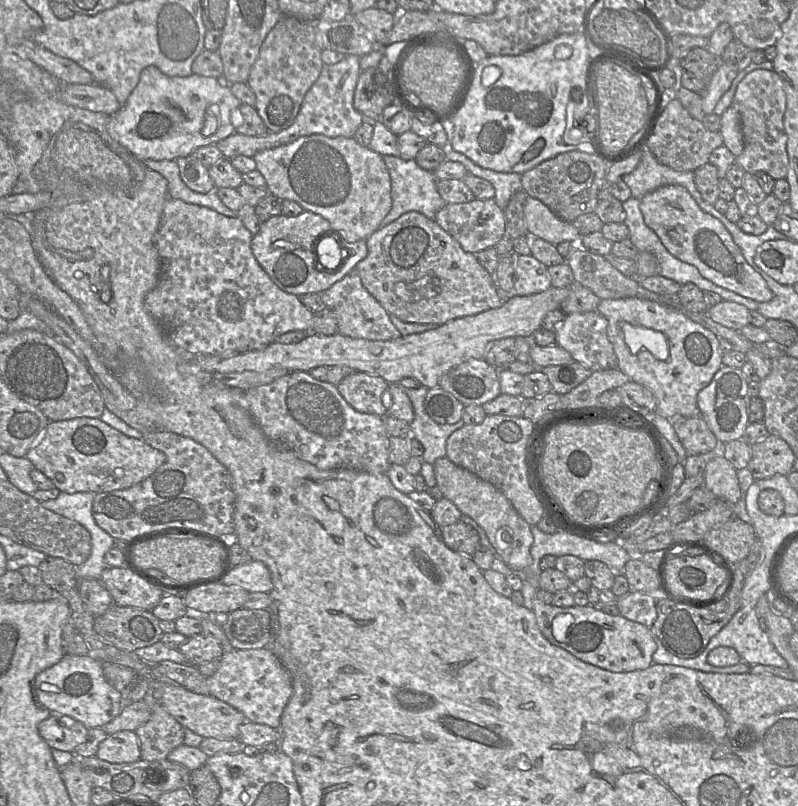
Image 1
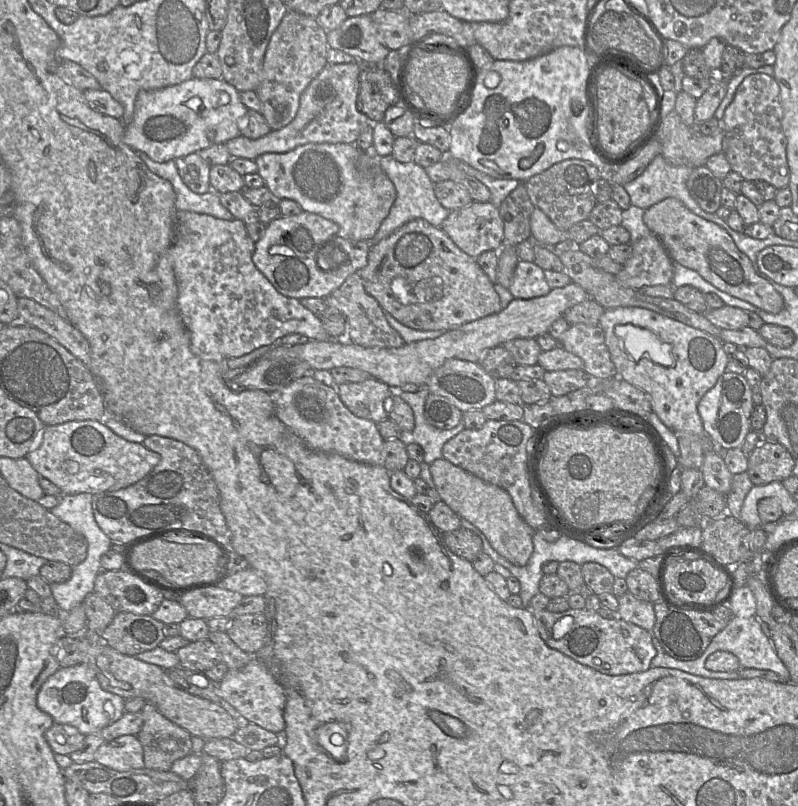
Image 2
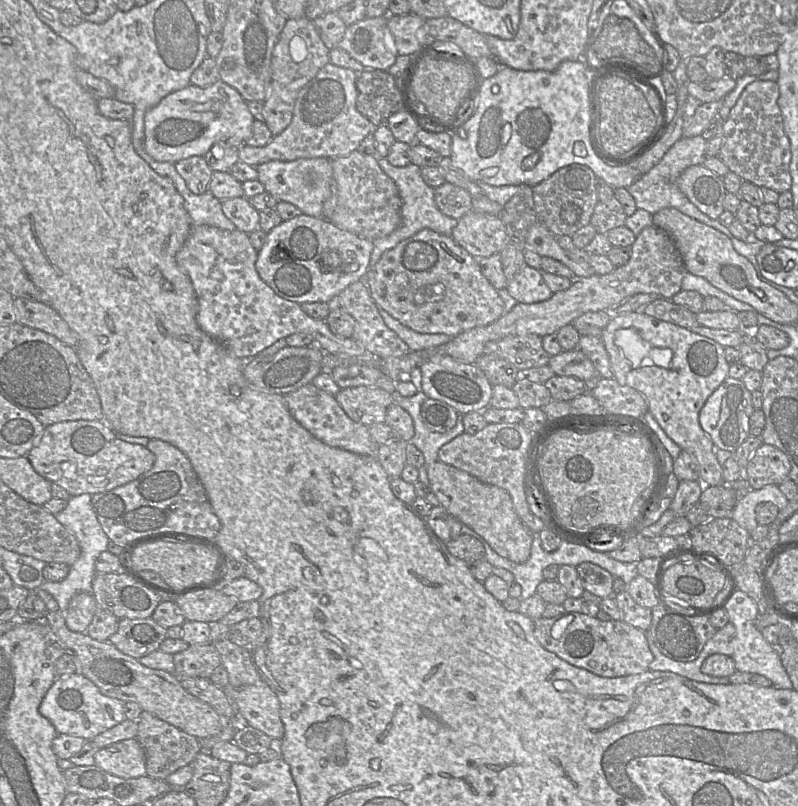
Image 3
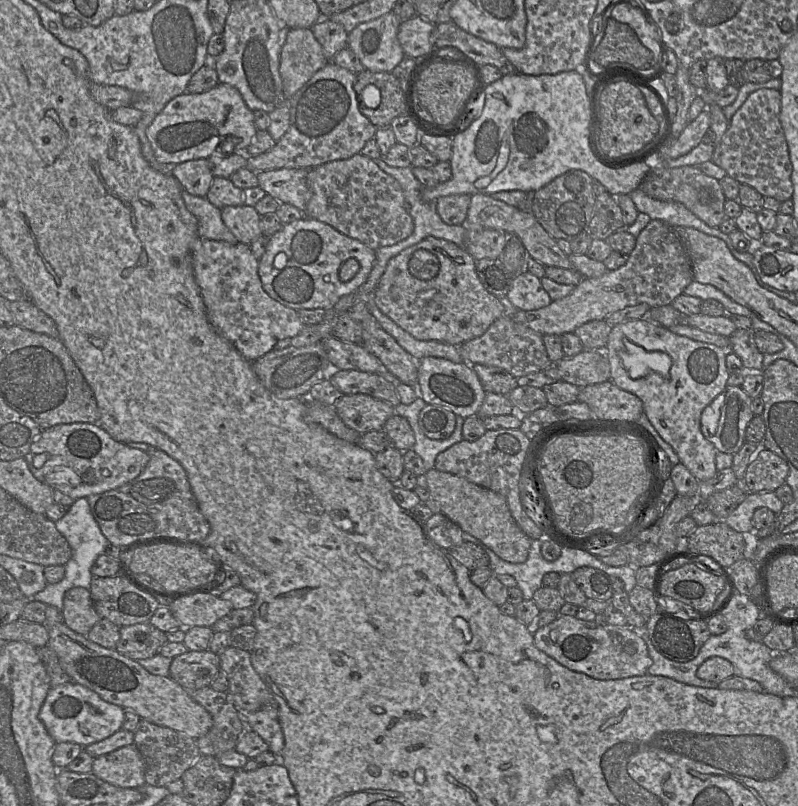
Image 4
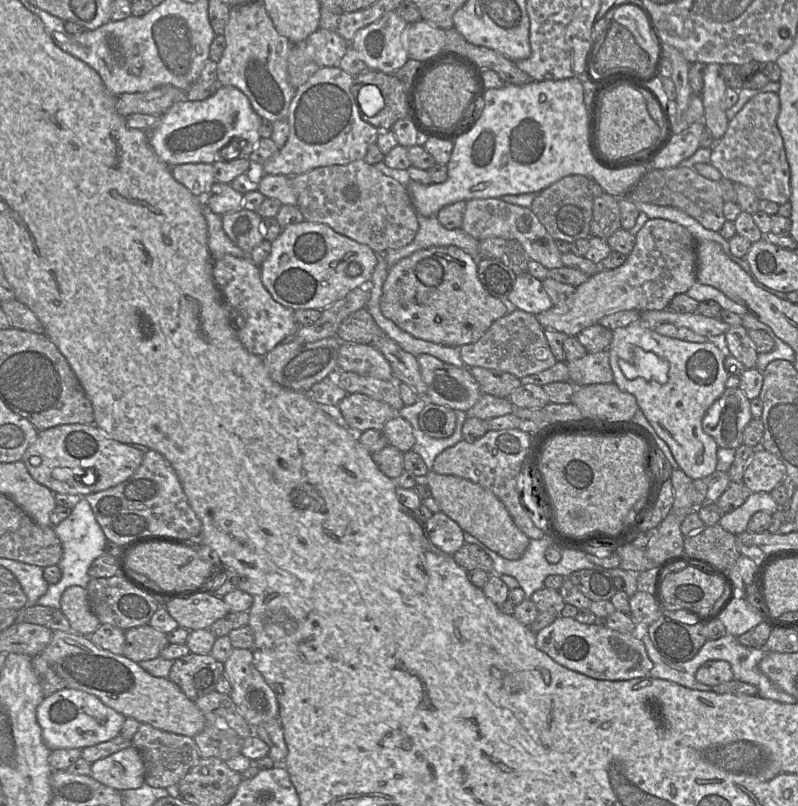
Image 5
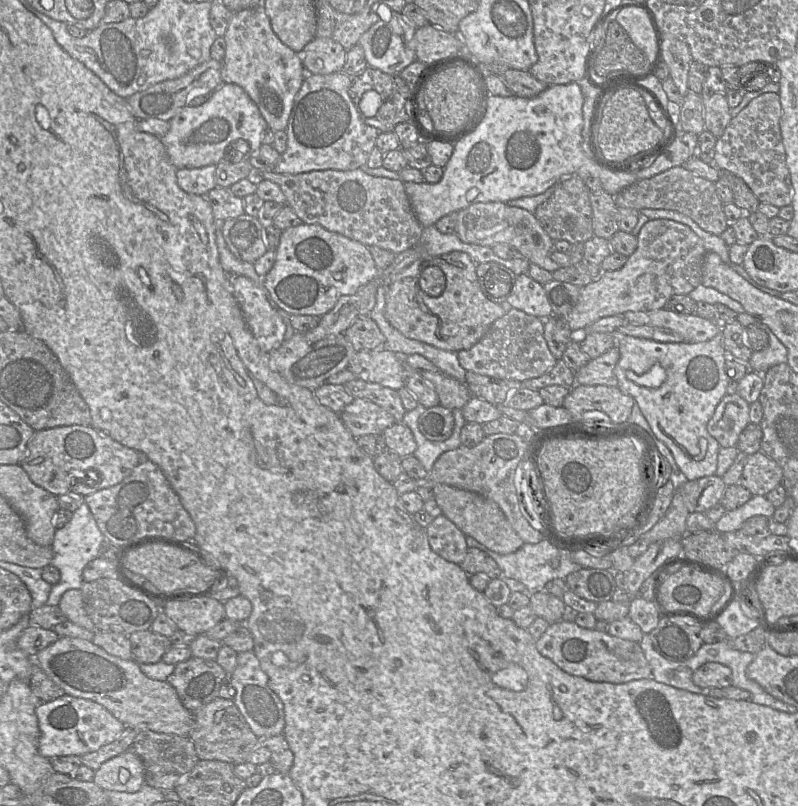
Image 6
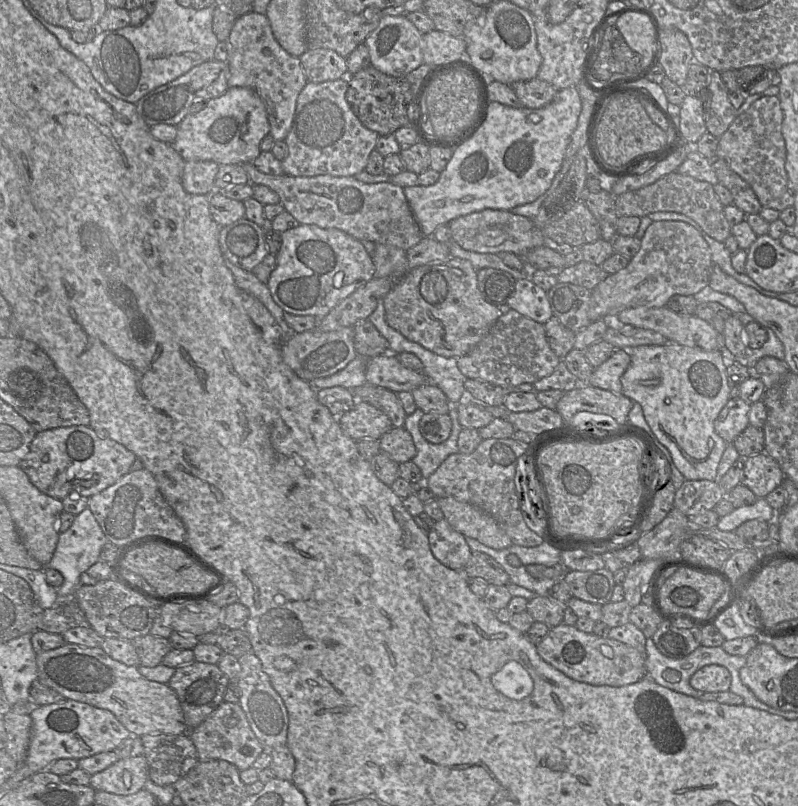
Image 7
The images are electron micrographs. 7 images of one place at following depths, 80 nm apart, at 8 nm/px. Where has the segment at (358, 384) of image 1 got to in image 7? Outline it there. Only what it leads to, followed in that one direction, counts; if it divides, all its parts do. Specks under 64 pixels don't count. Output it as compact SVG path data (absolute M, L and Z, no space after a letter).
M357 401L352 409L338 417L342 431L354 441L379 440L393 428L388 416L373 405Z

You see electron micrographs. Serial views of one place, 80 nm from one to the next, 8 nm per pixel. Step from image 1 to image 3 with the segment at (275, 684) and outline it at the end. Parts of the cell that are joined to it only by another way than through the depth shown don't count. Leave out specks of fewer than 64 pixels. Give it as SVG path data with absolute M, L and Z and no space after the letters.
M264 681L243 688L227 685L223 690L236 707L242 724L262 731L275 743L281 741L284 725L280 718L280 702Z

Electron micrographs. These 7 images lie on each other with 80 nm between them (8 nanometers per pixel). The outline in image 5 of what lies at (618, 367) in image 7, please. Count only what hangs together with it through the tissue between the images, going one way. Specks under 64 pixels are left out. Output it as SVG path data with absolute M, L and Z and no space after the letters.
M607 350L587 353L584 357L567 362L569 382L575 387L613 383L613 372Z

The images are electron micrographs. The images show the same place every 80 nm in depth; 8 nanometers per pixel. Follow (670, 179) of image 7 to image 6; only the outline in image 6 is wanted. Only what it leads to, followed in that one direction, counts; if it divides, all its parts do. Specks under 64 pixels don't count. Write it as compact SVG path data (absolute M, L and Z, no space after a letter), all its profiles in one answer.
M685 166L672 167L653 177L637 180L617 195L612 196L615 197L618 208L626 207L639 211L644 208L674 210L690 217L705 231L718 236L730 225L715 183L696 175Z

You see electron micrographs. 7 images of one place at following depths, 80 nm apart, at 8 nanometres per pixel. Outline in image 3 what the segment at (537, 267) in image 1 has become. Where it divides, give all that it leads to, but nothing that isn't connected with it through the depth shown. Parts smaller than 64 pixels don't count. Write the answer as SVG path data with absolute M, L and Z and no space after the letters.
M524 265L508 282L506 289L510 296L523 304L542 302L553 294L545 283L541 271L528 265Z

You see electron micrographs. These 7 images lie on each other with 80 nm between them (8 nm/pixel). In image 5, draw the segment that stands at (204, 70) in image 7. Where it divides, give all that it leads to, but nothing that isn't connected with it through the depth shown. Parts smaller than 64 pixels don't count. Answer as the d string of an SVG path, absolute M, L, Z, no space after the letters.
M164 85L148 92L123 93L117 95L116 110L125 118L134 113L162 116L174 103L186 100L186 91Z

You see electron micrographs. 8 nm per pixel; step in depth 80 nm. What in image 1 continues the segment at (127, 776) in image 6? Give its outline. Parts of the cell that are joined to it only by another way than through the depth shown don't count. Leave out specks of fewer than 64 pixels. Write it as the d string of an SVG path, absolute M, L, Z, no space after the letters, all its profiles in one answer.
M119 731L107 736L95 755L110 763L133 763L141 759L140 746L134 731Z

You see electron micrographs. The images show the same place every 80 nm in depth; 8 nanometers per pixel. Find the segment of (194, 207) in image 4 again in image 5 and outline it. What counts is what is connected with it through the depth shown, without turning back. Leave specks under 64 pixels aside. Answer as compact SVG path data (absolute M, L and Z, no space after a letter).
M203 203L203 215L207 222L208 248L214 260L226 254L238 258L250 256L250 254L246 253L230 240L222 227L221 216L214 213L205 203Z

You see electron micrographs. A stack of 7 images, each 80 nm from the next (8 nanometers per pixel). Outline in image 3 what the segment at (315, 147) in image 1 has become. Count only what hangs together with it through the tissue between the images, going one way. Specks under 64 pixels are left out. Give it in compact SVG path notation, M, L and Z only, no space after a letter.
M301 158L293 161L272 160L256 167L258 180L277 201L295 205L303 214L322 218L325 201L334 193L335 179L332 160L328 158Z

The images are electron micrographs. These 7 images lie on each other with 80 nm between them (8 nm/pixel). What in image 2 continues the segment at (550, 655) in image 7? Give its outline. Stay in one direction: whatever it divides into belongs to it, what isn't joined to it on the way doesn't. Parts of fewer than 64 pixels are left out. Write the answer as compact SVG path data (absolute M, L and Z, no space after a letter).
M547 609L533 612L535 626L543 641L575 661L602 674L624 675L647 671L656 655L652 632L621 618L606 619L597 611L569 609L550 612Z

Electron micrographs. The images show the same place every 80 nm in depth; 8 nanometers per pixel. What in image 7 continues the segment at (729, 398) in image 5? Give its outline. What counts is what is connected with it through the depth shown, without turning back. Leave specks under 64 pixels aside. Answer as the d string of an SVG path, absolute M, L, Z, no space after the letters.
M740 397L730 398L715 420L717 434L727 443L733 444L736 437L750 424L748 414L751 405Z

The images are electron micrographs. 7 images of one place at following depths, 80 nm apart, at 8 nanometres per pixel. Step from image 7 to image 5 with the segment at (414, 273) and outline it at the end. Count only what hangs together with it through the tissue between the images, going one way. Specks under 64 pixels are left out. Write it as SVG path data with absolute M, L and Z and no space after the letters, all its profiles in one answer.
M452 245L421 249L407 257L402 258L396 264L394 264L389 269L387 278L383 284L382 295L380 298L380 309L384 317L391 320L401 330L407 332L413 337L457 348L478 341L493 324L493 322L508 314L503 302L500 299L490 295L482 286L478 278L477 261L463 249Z

